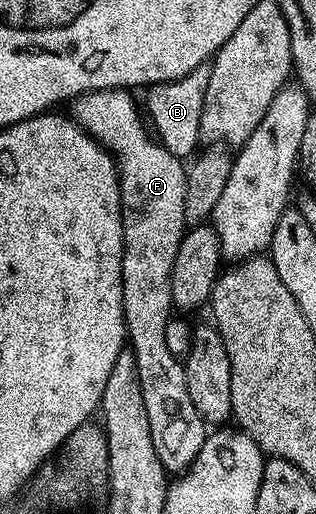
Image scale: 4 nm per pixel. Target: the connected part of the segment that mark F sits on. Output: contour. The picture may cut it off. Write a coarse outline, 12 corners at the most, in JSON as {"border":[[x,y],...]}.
{"border":[[127,90],[74,118],[120,173],[122,305],[150,437],[184,473],[210,431],[166,349],[185,164]]}

